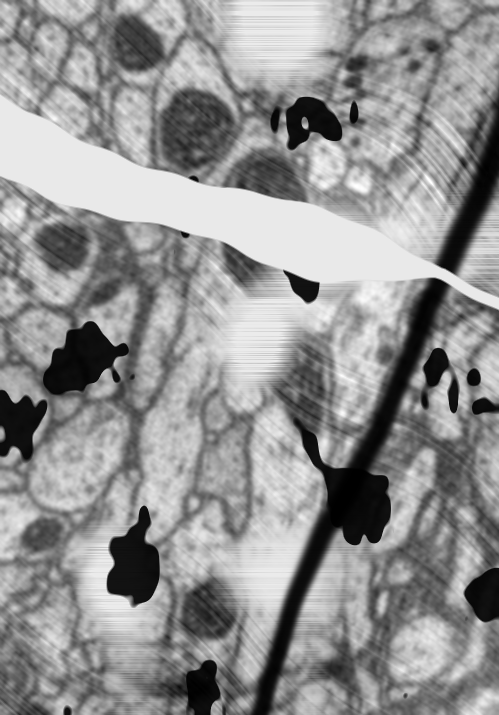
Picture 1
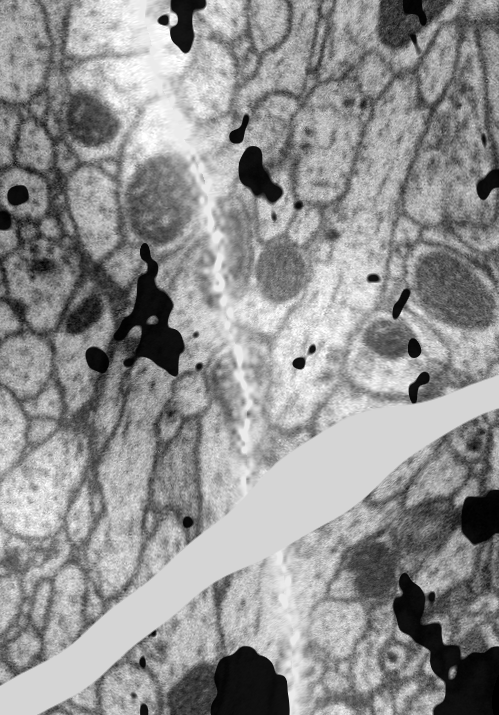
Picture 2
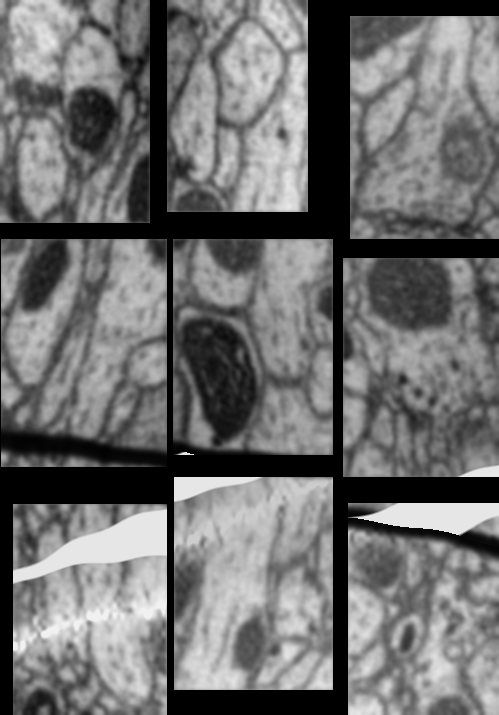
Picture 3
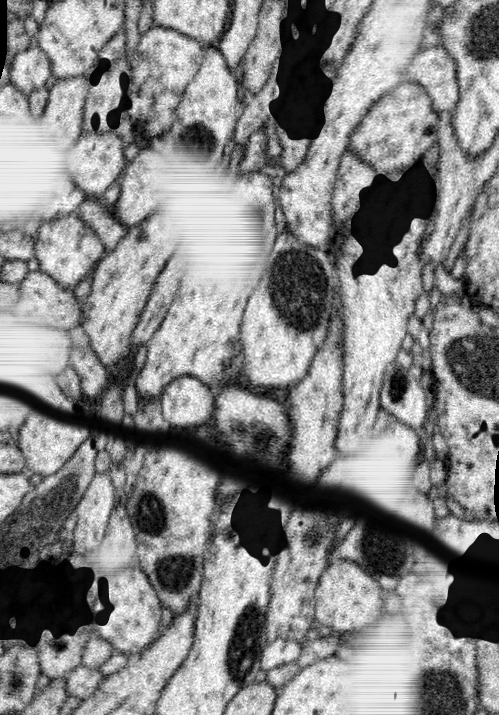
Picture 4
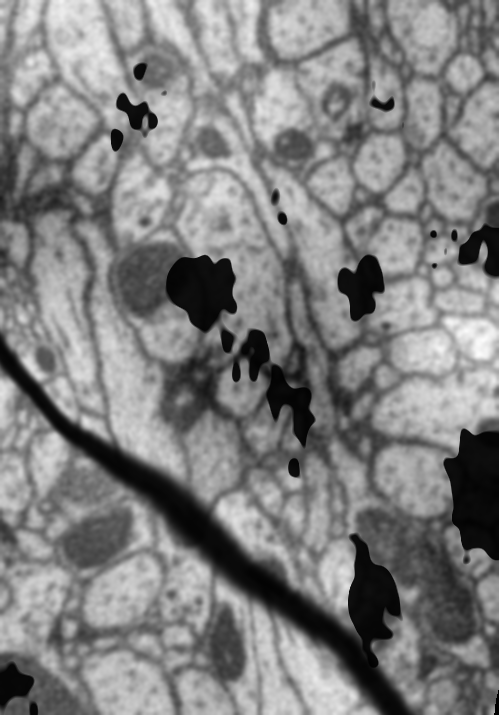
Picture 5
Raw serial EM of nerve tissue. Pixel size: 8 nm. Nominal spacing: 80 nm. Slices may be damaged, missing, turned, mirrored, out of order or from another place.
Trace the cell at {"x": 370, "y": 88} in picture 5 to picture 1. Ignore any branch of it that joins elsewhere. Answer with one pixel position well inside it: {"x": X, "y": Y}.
{"x": 81, "y": 72}

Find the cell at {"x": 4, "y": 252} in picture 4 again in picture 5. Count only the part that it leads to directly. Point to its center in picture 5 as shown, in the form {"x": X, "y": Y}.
{"x": 439, "y": 251}

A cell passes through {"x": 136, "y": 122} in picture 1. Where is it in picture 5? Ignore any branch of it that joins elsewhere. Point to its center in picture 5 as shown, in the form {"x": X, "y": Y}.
{"x": 330, "y": 183}

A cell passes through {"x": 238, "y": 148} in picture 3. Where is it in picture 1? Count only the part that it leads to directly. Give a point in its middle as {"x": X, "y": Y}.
{"x": 361, "y": 179}

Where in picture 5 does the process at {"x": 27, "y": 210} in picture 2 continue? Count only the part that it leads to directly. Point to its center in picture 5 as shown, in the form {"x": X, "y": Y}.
{"x": 380, "y": 159}

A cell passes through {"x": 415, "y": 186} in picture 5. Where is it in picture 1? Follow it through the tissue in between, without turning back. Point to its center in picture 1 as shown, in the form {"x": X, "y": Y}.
{"x": 16, "y": 213}

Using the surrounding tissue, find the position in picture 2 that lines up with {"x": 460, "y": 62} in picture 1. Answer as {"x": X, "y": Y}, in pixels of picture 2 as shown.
{"x": 379, "y": 127}

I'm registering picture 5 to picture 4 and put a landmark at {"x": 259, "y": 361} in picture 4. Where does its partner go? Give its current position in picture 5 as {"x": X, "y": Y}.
{"x": 184, "y": 343}

